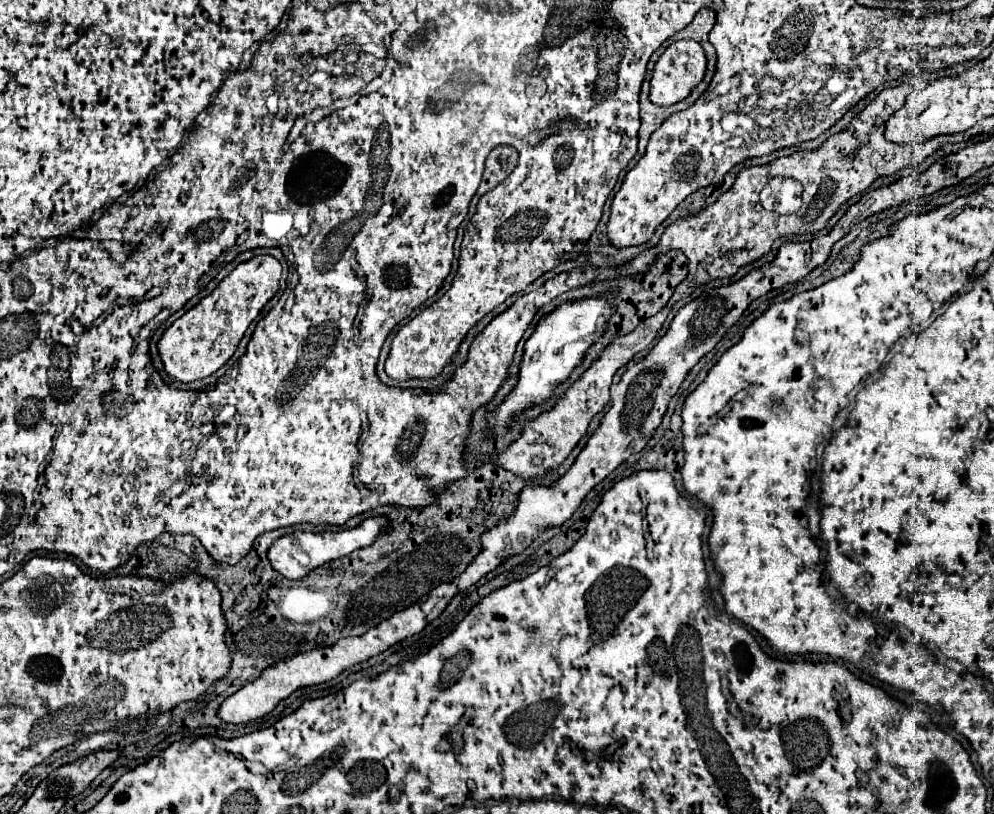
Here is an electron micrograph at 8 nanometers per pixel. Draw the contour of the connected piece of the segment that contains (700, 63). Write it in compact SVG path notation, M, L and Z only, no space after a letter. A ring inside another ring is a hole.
M684 39L684 41L676 41L672 43L664 53L662 57L656 61L656 67L654 67L654 75L650 79L650 101L654 105L660 105L660 107L670 107L678 101L684 101L692 89L704 79L704 73L706 73L706 55L704 55L704 49L692 41L692 39Z

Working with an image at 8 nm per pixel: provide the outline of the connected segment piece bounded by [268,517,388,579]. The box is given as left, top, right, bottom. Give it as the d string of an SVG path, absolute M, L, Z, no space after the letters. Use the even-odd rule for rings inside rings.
M368 517L358 527L344 529L344 531L320 531L320 533L314 533L314 531L294 531L290 535L284 535L284 537L276 539L270 545L268 561L284 577L288 577L288 579L302 579L312 569L316 569L316 567L320 567L320 565L324 565L328 561L340 559L344 555L350 555L354 549L368 547L368 543L374 543L376 535L380 535L380 531L384 527L388 527L388 519L384 519L384 517Z

